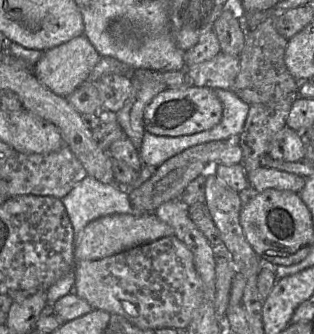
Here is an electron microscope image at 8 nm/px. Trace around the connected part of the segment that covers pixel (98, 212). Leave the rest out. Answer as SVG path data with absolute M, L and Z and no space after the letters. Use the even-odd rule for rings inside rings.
M86 176L82 181L77 183L76 186L61 200L66 208L66 211L68 213L69 219L73 227L74 247L75 247L75 238L78 237L78 235L84 230L84 228L93 220L114 214L129 214L136 217L140 217L145 213L150 213L135 208L129 200L128 191L125 190L123 187L120 187L116 183L105 184L90 176Z

